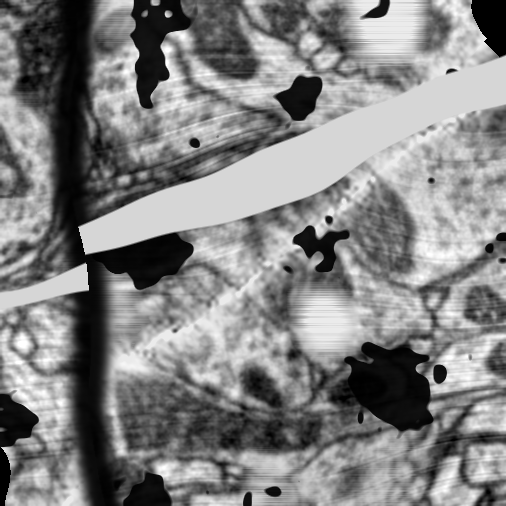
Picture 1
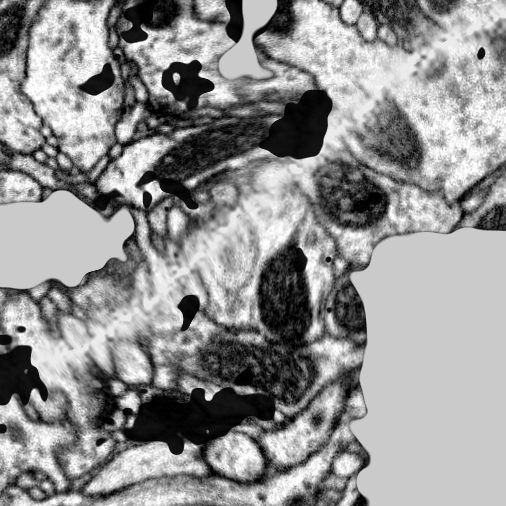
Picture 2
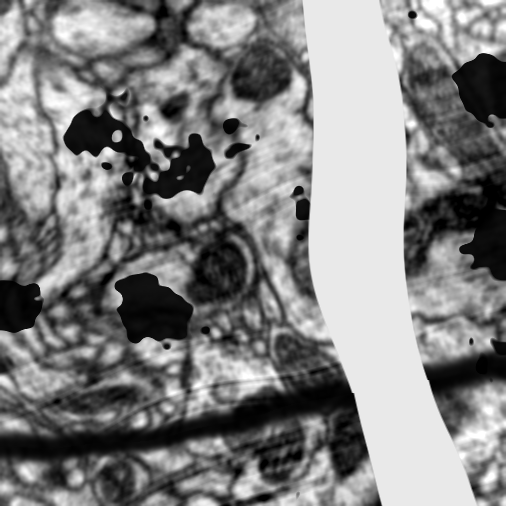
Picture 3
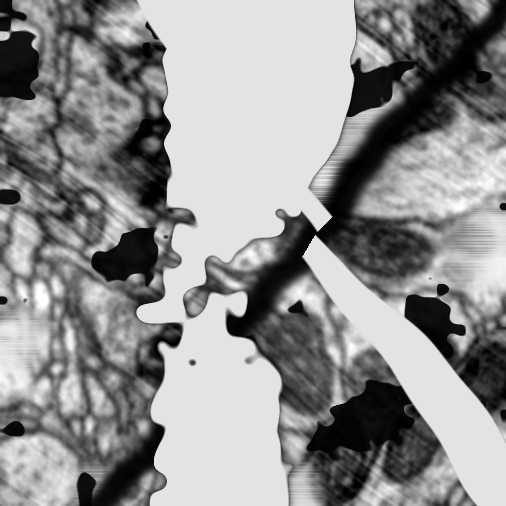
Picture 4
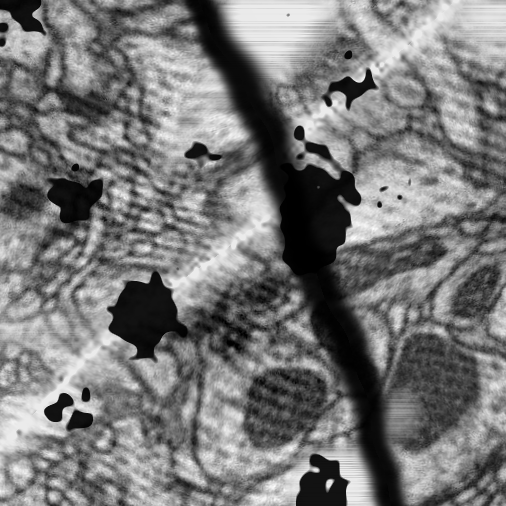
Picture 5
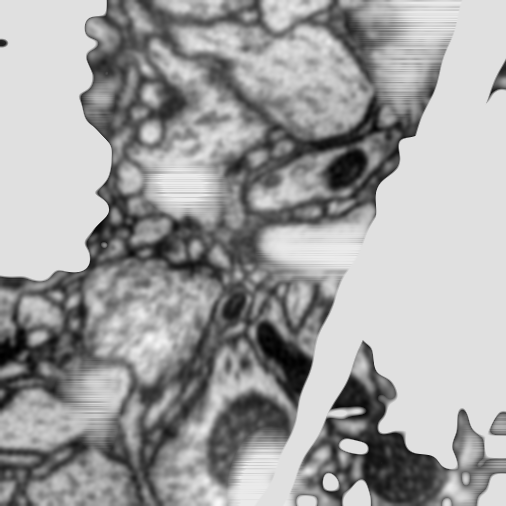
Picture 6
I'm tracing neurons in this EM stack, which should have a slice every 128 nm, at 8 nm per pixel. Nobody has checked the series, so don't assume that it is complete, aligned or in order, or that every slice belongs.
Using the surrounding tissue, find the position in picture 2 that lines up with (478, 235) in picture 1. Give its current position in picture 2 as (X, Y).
(505, 150)

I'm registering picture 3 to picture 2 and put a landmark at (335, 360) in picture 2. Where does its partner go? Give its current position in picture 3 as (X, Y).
(298, 423)

